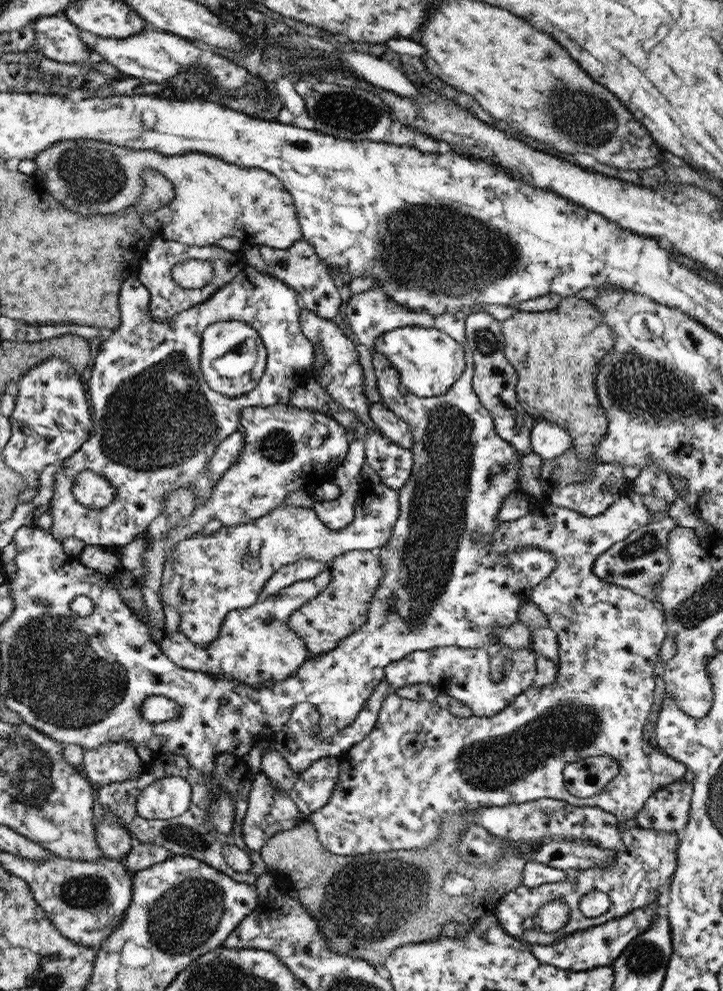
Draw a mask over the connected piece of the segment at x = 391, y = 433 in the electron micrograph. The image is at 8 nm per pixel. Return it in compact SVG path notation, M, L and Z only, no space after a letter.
M382 403L373 404L370 416L373 417L375 424L379 426L381 434L386 439L412 450L415 441L408 424L398 418L390 409L387 409Z

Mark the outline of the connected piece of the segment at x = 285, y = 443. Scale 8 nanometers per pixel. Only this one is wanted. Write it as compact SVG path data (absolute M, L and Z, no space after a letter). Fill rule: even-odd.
M291 405L249 407L241 412L239 430L245 434L245 446L238 461L230 466L226 474L214 483L209 498L197 504L192 515L184 517L168 531L164 539L152 539L144 553L146 579L139 589L146 606L146 617L141 620L149 629L154 643L164 641L164 612L160 597L162 576L166 558L173 554L177 544L198 533L211 518L219 519L222 526L236 526L262 518L270 511L282 506L290 492L303 488L311 496L324 483L332 483L334 474L349 454L346 429L334 417L314 410L296 408ZM318 424L328 428L322 444L318 446L318 436L306 436L307 430L314 430Z

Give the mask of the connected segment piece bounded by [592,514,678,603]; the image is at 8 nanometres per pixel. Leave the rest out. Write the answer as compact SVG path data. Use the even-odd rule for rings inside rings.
M664 514L658 520L634 530L624 540L613 544L604 554L598 556L592 566L594 575L604 581L630 589L654 603L658 602L656 585L670 567L668 539L670 531L676 526L678 526L676 520Z

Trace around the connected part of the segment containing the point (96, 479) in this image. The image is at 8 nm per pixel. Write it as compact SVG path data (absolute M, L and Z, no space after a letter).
M86 470L74 479L73 496L81 506L99 510L115 502L117 491L108 481L108 477L104 477L102 473Z

